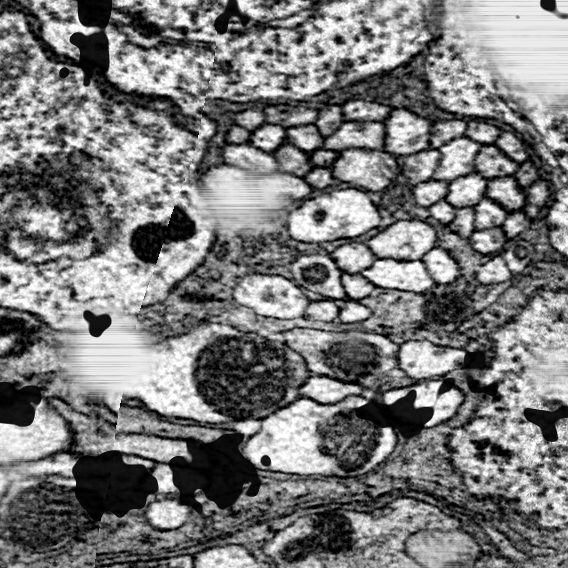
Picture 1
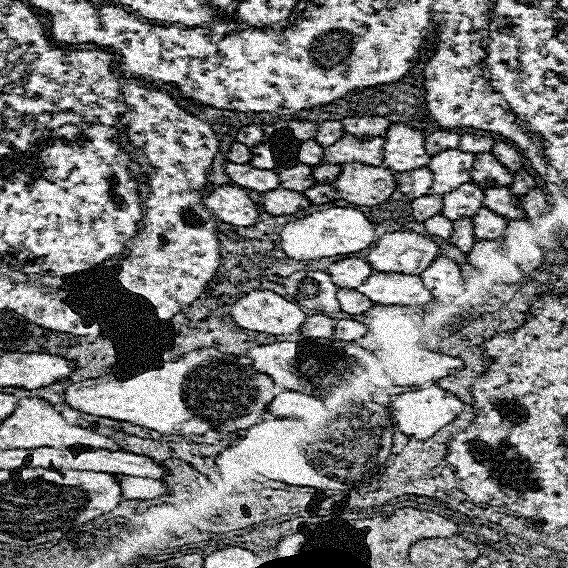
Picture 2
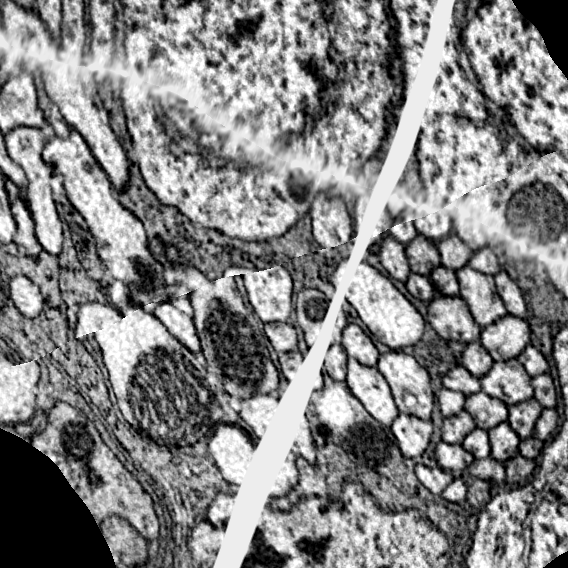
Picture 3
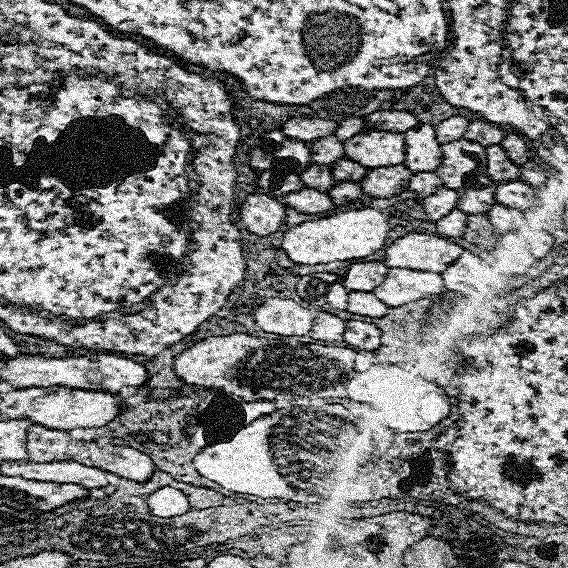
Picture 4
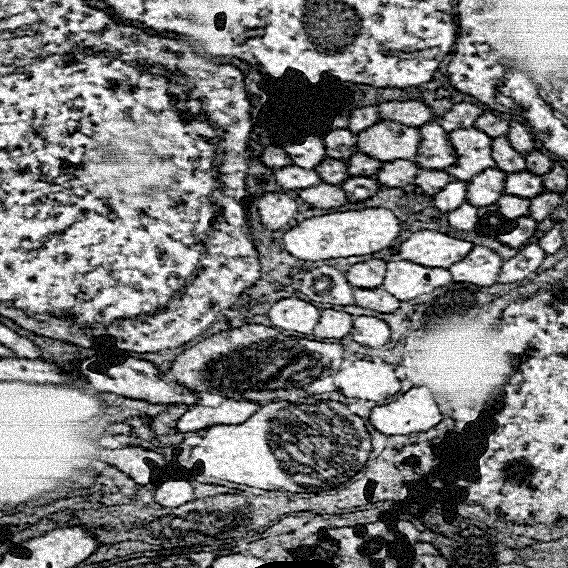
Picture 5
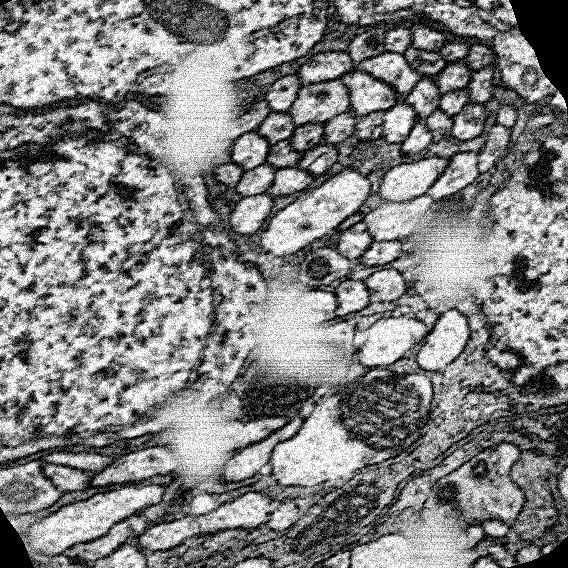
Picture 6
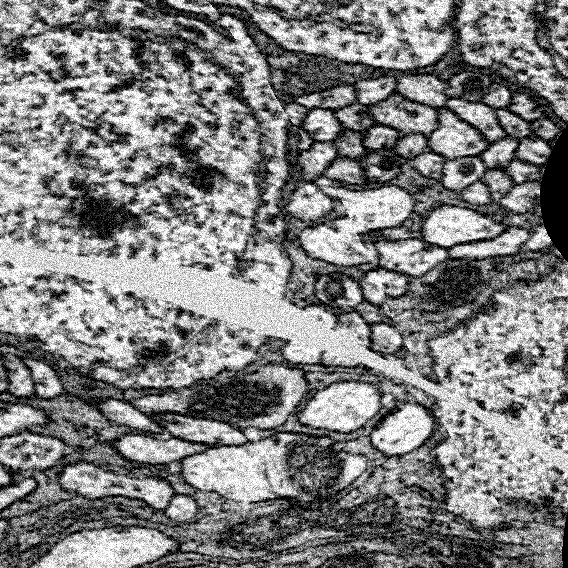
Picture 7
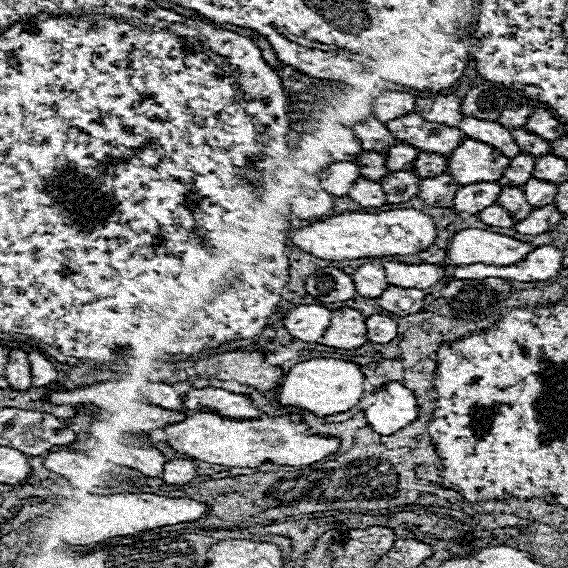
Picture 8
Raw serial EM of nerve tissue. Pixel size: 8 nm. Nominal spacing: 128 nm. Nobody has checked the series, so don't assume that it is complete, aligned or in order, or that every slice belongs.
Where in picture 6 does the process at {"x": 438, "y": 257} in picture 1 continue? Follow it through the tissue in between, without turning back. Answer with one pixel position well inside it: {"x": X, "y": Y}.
{"x": 464, "y": 172}

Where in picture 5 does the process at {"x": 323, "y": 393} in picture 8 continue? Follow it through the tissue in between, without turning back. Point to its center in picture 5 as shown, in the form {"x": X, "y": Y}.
{"x": 362, "y": 381}

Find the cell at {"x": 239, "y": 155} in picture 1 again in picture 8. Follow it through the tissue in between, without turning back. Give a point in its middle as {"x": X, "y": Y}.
{"x": 341, "y": 176}

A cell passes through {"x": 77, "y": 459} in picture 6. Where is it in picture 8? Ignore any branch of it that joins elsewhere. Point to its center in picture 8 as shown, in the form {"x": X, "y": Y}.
{"x": 44, "y": 374}

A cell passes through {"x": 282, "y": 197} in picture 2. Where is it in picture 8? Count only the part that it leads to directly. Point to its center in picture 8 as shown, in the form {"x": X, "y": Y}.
{"x": 370, "y": 195}

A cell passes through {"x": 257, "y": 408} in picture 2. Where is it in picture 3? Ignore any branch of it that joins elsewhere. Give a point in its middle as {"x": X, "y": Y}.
{"x": 121, "y": 241}

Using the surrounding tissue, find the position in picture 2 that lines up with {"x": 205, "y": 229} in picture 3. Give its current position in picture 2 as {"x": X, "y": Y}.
{"x": 194, "y": 319}

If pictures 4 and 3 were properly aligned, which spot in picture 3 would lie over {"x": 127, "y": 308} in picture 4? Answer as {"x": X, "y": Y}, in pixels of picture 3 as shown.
{"x": 182, "y": 162}

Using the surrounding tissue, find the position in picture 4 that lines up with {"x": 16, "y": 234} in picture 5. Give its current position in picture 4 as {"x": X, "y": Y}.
{"x": 13, "y": 239}

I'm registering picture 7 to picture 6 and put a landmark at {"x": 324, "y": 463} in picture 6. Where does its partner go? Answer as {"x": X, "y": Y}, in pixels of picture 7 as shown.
{"x": 240, "y": 486}

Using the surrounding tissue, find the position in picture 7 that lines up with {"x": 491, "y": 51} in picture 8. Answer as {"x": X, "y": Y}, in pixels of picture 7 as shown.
{"x": 478, "y": 32}

